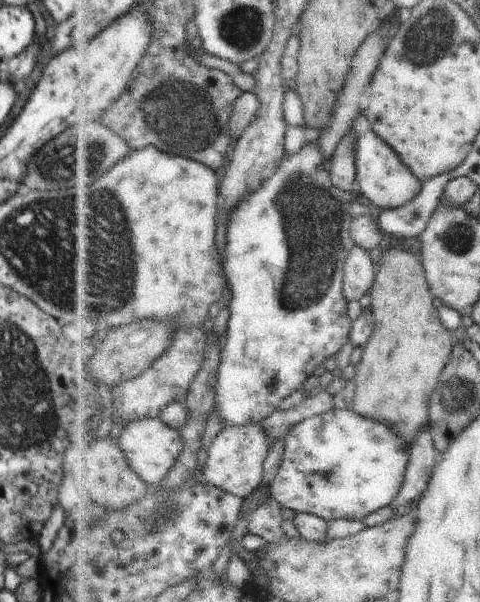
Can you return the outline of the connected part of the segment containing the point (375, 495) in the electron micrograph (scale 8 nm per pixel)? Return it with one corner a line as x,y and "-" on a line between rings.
334,408
328,413
305,419
290,432
284,463
271,485
271,497
278,499
285,509
317,515
328,521
346,518
364,522
368,515
391,506
400,497
412,463
412,448
413,443
400,433
394,423
368,419
353,409

